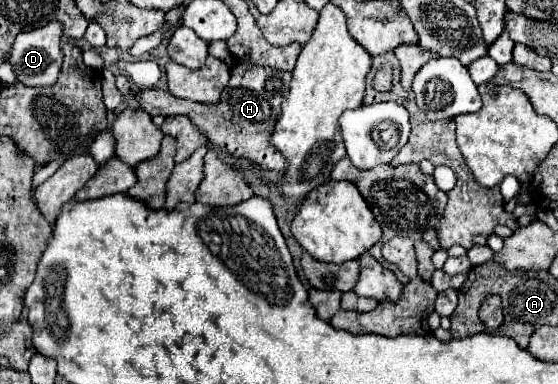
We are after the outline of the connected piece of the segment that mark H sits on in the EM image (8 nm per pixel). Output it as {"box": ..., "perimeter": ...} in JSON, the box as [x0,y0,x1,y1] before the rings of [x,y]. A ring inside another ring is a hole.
{"box":[137,65,291,173],"perimeter":[[[235,65],[231,69],[231,79],[217,105],[203,105],[203,103],[179,99],[179,97],[173,97],[169,91],[161,91],[161,89],[143,89],[137,95],[137,101],[139,101],[139,107],[147,111],[149,115],[165,115],[165,117],[185,115],[209,139],[211,145],[235,157],[245,157],[249,161],[255,161],[265,169],[283,173],[287,167],[285,157],[275,147],[271,147],[269,137],[281,113],[281,103],[289,91],[289,81],[291,81],[289,71],[275,71],[273,67],[265,69],[265,67],[253,65],[239,73],[239,67]]]}

